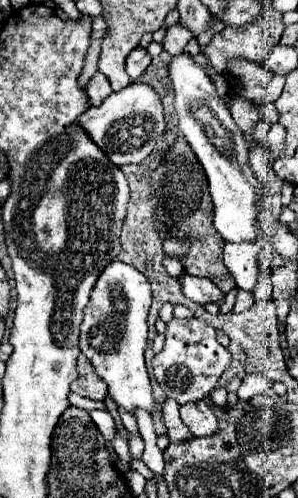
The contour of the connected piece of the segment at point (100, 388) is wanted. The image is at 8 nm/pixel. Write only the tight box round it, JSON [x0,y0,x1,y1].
[71,355,107,401]

